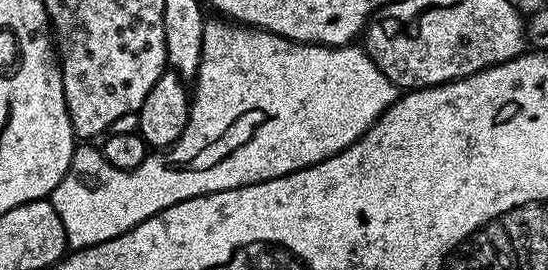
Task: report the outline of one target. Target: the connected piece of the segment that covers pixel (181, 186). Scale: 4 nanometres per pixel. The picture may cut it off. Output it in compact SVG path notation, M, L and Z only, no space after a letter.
M225 18L206 19L205 29L203 30L203 54L201 55L201 65L197 71L195 83L191 88L187 126L183 130L183 134L174 142L172 148L146 155L145 160L139 162L139 166L135 166L135 170L124 172L115 166L111 166L107 162L107 158L103 158L100 147L74 147L73 157L67 166L67 174L63 174L59 186L55 186L55 190L51 193L51 202L55 206L55 214L59 214L59 222L63 222L66 245L73 250L95 246L99 242L119 238L119 234L139 226L139 222L175 206L187 198L195 198L219 190L231 190L255 182L267 182L271 178L279 178L283 174L291 174L295 170L303 170L307 166L323 162L327 158L339 154L347 146L354 144L396 102L398 95L397 85L391 82L391 78L387 78L383 74L383 70L379 70L379 66L375 66L375 62L366 54L364 47L329 48L325 44L297 44L293 40L283 38L274 32L264 32L262 28L250 28L244 24L230 22Z

